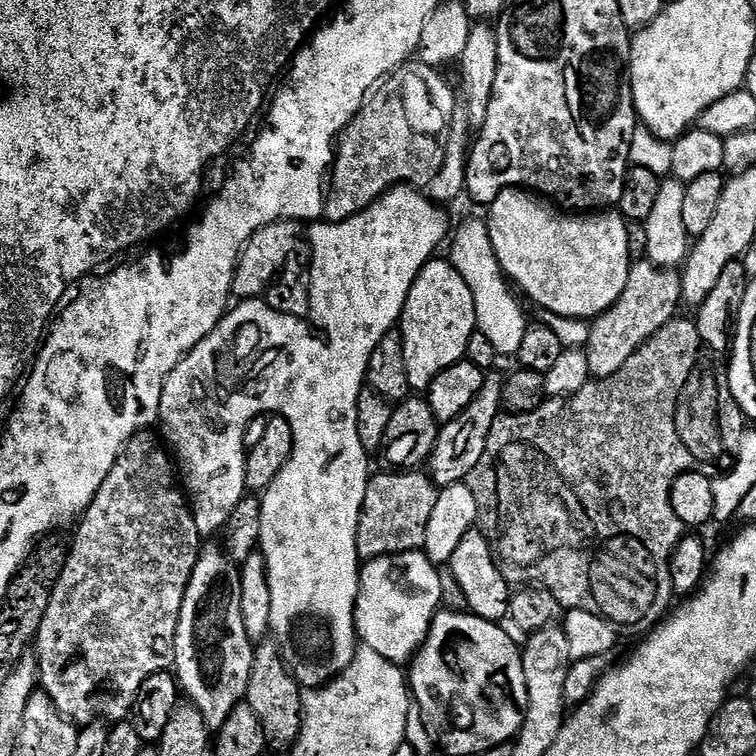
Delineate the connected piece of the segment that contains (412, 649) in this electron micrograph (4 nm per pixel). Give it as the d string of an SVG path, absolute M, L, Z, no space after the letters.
M423 550L399 552L367 561L360 570L360 589L356 599L356 634L363 647L374 650L374 654L386 658L392 664L407 665L424 645L432 620L441 607L444 584L440 581L440 572L441 569L432 563Z

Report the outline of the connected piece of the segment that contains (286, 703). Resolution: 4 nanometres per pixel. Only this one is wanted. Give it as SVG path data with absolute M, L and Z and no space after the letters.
M264 642L255 649L246 701L253 708L260 722L261 733L266 737L269 745L291 745L299 736L302 719L302 689L289 672L283 655L275 643Z

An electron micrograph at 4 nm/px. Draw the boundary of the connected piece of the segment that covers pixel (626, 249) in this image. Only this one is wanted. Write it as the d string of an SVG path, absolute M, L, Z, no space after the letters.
M507 188L506 190L502 190L502 194L498 194L498 198L494 198L494 202L487 209L487 212L486 223L490 230L490 242L494 246L494 254L498 254L500 269L503 270L505 277L507 277L521 293L524 291L538 307L545 308L546 311L553 312L556 316L565 316L564 320L568 322L571 320L591 322L596 317L602 315L602 313L608 312L610 308L618 302L619 296L626 288L627 276L630 274L634 263L632 255L630 254L630 246L628 245L629 221L625 220L619 211L601 210L595 214L569 214L567 211L557 207L555 203L549 202L547 199L541 198L531 191L523 188Z

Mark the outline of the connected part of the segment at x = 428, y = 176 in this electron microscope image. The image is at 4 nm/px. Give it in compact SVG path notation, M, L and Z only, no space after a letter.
M409 62L402 68L397 68L391 76L387 77L369 95L368 99L364 101L363 106L358 110L358 114L346 127L344 131L340 133L338 137L338 143L336 145L336 151L334 153L334 159L332 161L332 167L330 169L330 183L326 188L326 195L324 198L324 214L323 219L329 224L337 224L342 222L346 218L354 218L354 214L358 214L362 210L366 210L373 202L375 202L379 196L390 191L397 186L427 186L431 184L434 178L438 178L438 170L442 169L444 164L444 158L446 156L446 146L449 140L450 130L453 124L453 118L456 110L458 109L458 96L456 96L451 86L439 76L441 74L435 67L423 64L421 62Z

